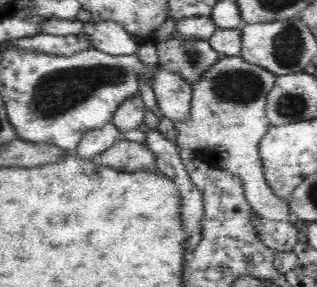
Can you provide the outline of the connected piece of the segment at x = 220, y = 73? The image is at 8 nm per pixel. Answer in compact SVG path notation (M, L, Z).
M241 55L221 56L207 76L192 86L192 101L190 117L182 123L176 124L177 140L182 148L204 148L210 154L210 163L239 177L245 198L249 201L254 212L269 220L287 220L293 218L287 198L277 196L267 184L261 160L259 143L272 124L266 115L266 100L269 91L275 86L277 75L258 64L251 64Z

